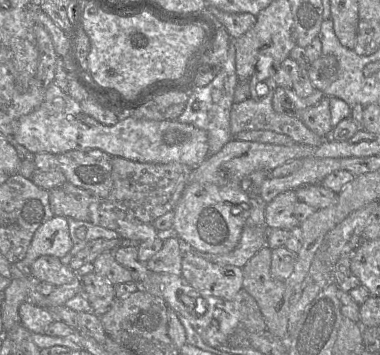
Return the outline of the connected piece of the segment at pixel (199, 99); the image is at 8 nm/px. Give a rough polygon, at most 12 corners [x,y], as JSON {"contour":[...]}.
{"contour":[[235,46],[215,78],[189,93],[177,121],[207,132],[209,155],[232,139]]}

